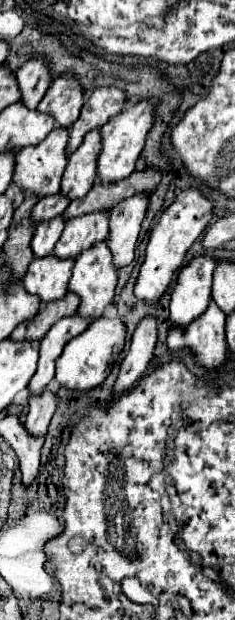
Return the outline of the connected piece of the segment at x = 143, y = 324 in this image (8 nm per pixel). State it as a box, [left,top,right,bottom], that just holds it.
[114,315,158,395]

